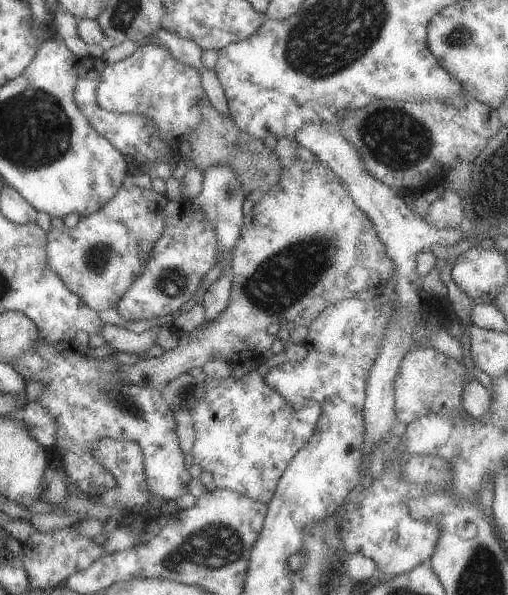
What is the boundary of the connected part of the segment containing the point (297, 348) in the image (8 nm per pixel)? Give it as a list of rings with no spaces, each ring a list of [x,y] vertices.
[[[286,341],[283,350],[273,354],[271,358],[264,359],[259,366],[250,369],[241,378],[227,376],[227,378],[215,380],[215,378],[204,377],[201,398],[193,403],[193,408],[190,410],[190,418],[194,428],[194,441],[190,448],[190,454],[193,463],[202,471],[205,470],[211,474],[213,484],[217,489],[231,490],[231,492],[243,494],[243,496],[263,504],[271,500],[275,485],[285,467],[313,434],[315,422],[320,415],[320,406],[318,402],[305,400],[303,406],[299,410],[295,410],[295,408],[291,408],[289,402],[285,402],[285,398],[281,394],[267,388],[263,378],[269,370],[279,366],[279,364],[303,360],[305,352],[302,343]]]

